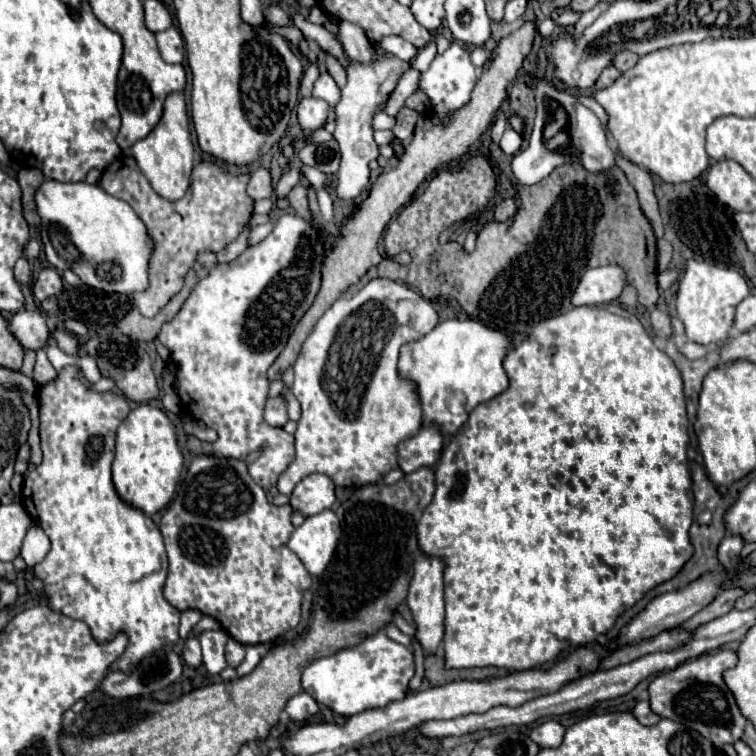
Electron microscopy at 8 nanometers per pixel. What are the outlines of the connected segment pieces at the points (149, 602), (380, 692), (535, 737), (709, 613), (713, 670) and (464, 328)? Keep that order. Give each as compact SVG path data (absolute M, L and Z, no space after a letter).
M75 366L63 368L57 374L57 378L53 382L49 382L49 384L41 386L37 394L39 394L39 410L41 410L41 430L39 430L39 434L41 434L43 462L33 472L25 474L25 482L23 482L23 490L21 490L21 504L29 512L33 522L39 524L45 530L45 534L49 536L51 550L49 550L49 554L47 554L47 558L43 562L33 566L33 574L35 574L35 578L39 578L45 584L43 592L47 596L47 606L53 612L61 612L61 614L65 614L69 618L83 620L89 626L91 636L99 644L113 640L119 632L125 632L129 636L129 644L127 644L123 656L111 666L111 670L121 668L121 672L129 672L129 668L133 668L133 664L139 664L145 656L149 656L149 652L157 652L157 648L165 648L165 644L167 644L165 638L171 638L171 646L177 644L177 640L179 640L179 616L181 616L181 612L177 608L173 608L163 598L163 584L165 584L165 578L167 578L167 554L165 554L165 548L163 548L163 538L161 538L159 528L141 510L135 510L135 508L127 506L117 496L117 492L113 488L113 482L111 482L111 462L113 462L113 450L115 450L115 432L117 432L117 426L129 414L131 408L129 408L129 402L127 402L127 398L123 394L117 394L117 392L91 392L89 390L89 382L83 378L83 374Z
M379 630L373 636L363 638L353 648L343 648L335 654L317 658L303 670L301 682L303 690L309 692L319 704L329 706L341 716L353 716L357 712L405 698L413 672L413 652L407 646L387 638L387 634Z
M547 720L531 730L531 740L541 748L557 748L565 736L565 728L557 720Z
M725 588L725 590L721 590L719 596L709 606L705 606L701 612L697 612L693 618L689 618L687 622L683 622L681 626L693 630L699 624L707 624L707 622L711 622L711 620L715 620L719 616L725 616L727 612L733 610L735 600L741 598L743 594L745 594L745 588Z
M717 650L701 654L689 662L683 662L669 672L661 672L649 684L651 710L661 718L669 718L699 732L717 748L737 742L743 734L747 718L741 714L731 690L723 680L723 670L733 668L735 664L737 664L737 652Z
M451 318L439 322L421 340L405 344L401 348L399 372L417 384L423 422L437 422L441 432L449 438L461 428L461 424L465 424L469 412L477 404L505 392L509 378L503 370L503 358L509 354L511 346L513 342L509 334L493 330L473 318Z

